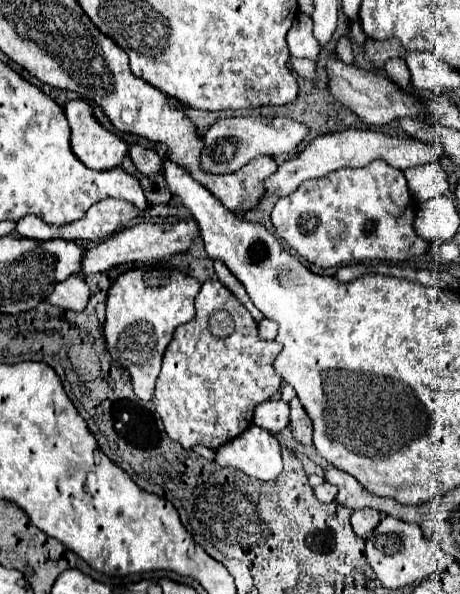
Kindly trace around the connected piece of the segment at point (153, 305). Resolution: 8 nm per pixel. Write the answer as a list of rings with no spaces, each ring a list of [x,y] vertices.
[[[162,263],[128,269],[112,283],[106,299],[106,347],[112,359],[128,369],[138,399],[152,401],[164,351],[176,327],[194,319],[194,297],[198,291],[200,283],[194,277]]]

